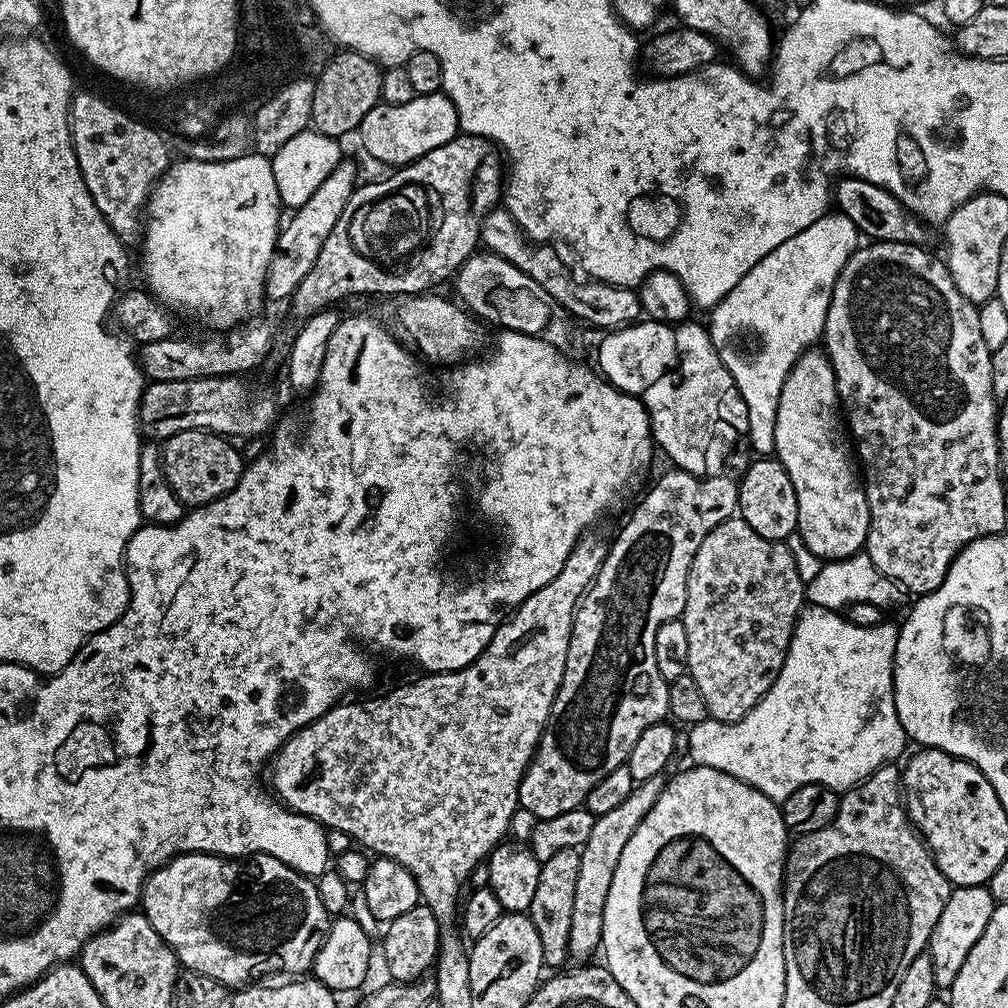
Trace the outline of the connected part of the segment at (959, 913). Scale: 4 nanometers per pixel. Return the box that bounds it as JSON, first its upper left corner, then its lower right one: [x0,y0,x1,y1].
[927,885,997,989]

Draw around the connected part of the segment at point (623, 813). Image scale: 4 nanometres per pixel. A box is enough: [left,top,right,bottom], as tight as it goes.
[568,775,666,962]

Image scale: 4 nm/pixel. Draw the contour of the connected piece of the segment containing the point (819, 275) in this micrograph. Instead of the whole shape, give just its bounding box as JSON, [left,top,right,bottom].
[706,210,860,456]

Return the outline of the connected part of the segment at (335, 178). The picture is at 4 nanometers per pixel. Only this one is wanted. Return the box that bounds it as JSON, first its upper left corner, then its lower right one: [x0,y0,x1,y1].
[264,158,358,301]

